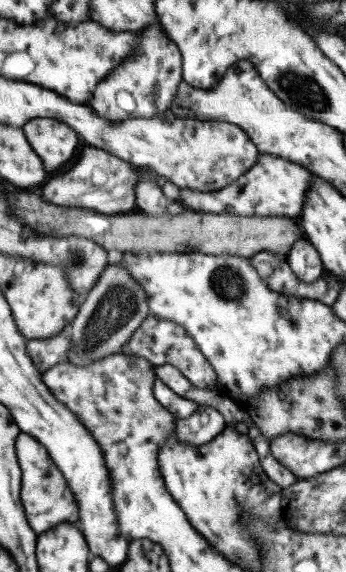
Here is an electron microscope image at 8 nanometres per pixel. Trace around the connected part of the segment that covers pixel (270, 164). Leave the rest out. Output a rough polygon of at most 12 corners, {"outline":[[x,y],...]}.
{"outline":[[259,153],[233,183],[180,189],[187,209],[299,217],[307,169]]}

